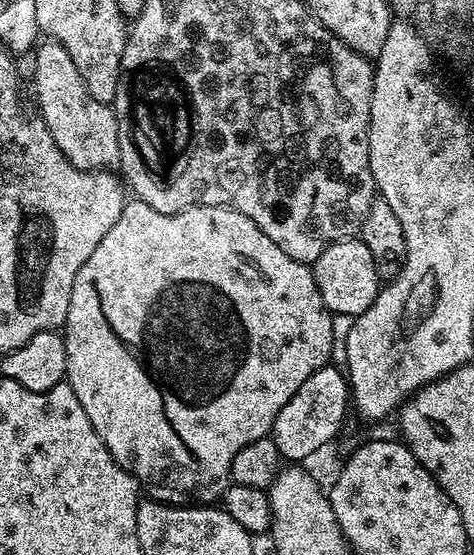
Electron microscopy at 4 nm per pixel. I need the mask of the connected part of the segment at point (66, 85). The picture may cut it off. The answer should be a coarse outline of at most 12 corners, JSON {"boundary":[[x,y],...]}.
{"boundary":[[64,46],[33,53],[37,111],[86,172],[118,159],[118,119]]}

